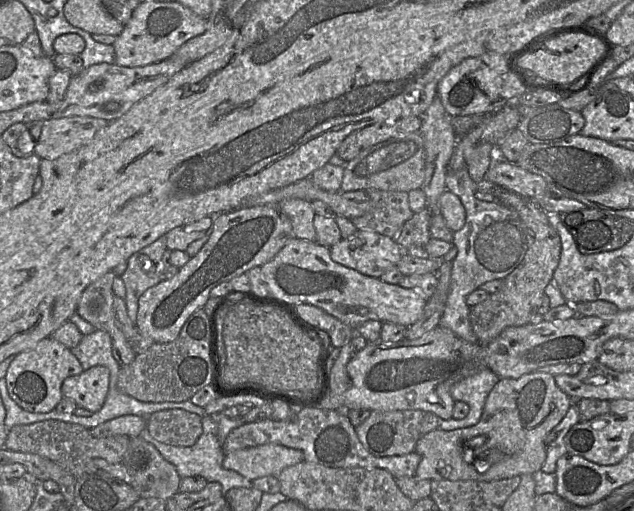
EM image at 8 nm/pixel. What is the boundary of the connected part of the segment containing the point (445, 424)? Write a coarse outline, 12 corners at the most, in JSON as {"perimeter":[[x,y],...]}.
{"perimeter":[[489,368],[455,383],[450,393],[469,413],[441,420],[451,431],[477,424],[500,377]]}

